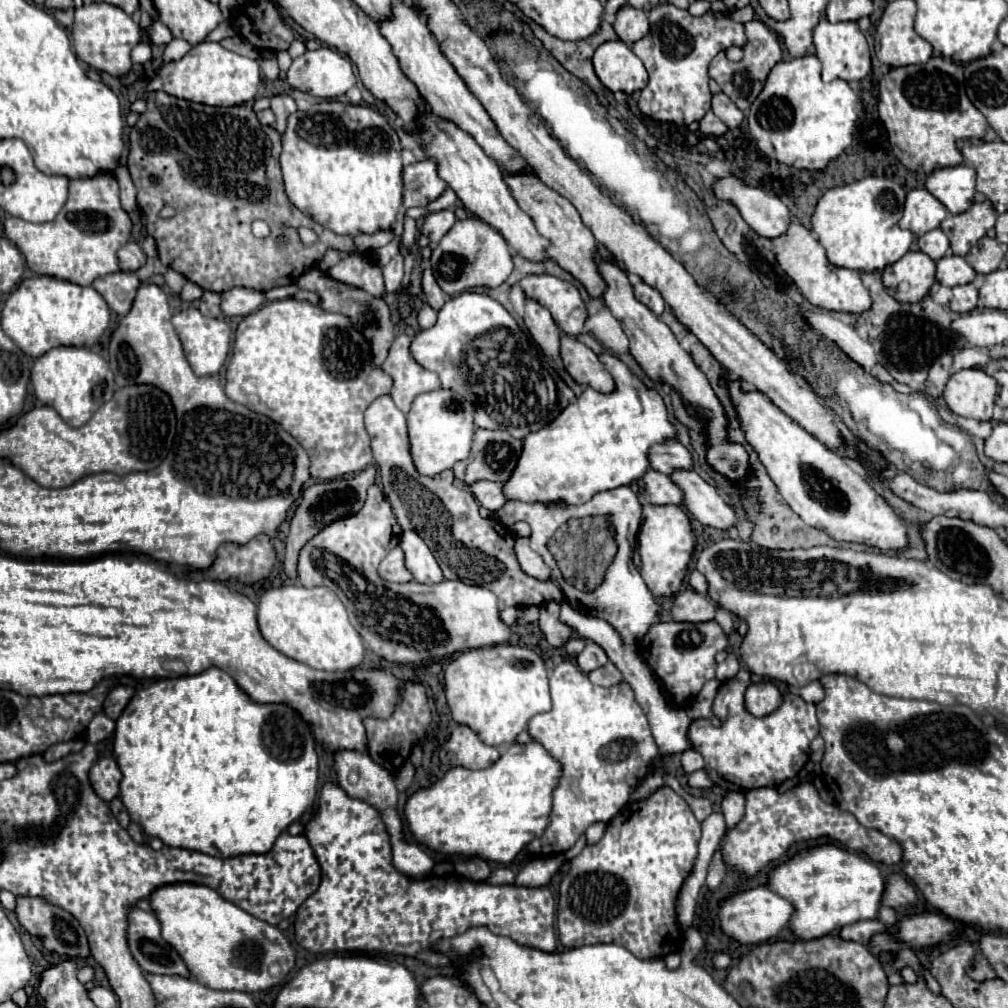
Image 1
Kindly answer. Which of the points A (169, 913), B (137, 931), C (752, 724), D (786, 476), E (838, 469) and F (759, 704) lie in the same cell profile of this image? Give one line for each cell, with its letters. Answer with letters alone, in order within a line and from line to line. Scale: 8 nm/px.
A
B
C
D E
F

